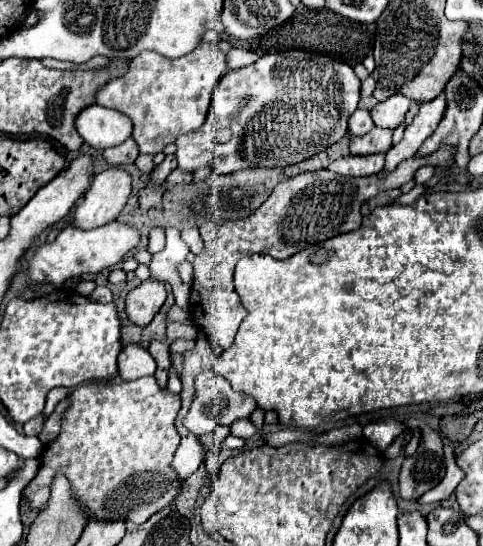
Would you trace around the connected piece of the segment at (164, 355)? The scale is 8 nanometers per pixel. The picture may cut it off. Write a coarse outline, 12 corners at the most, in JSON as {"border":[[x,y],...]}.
{"border":[[150,341],[148,353],[158,369],[156,379],[166,387],[170,369],[170,351],[166,343]]}

